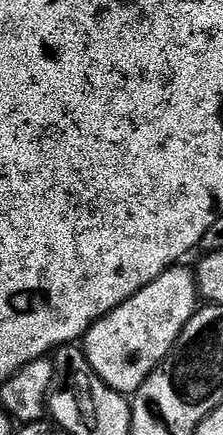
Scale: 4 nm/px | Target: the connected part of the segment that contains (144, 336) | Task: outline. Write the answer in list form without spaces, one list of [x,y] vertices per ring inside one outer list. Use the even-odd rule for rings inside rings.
[[[174,266],[168,268],[162,276],[155,278],[143,290],[139,290],[127,302],[123,302],[113,312],[109,312],[101,320],[96,320],[83,337],[83,351],[90,368],[107,386],[122,394],[138,392],[143,382],[161,365],[162,360],[170,355],[169,351],[177,344],[181,331],[190,327],[195,313],[199,311],[199,293],[197,280],[192,267]]]

